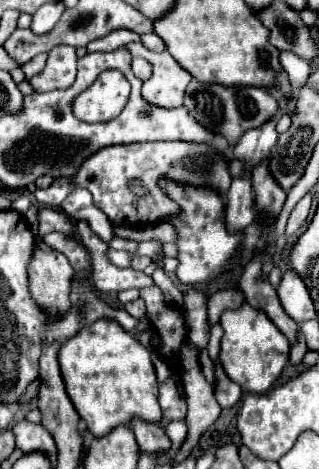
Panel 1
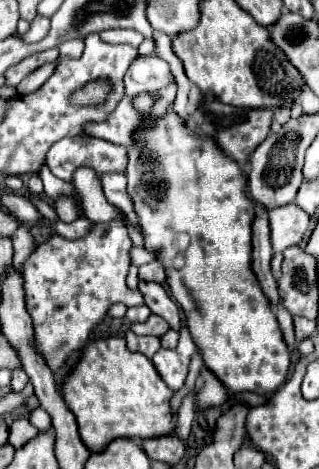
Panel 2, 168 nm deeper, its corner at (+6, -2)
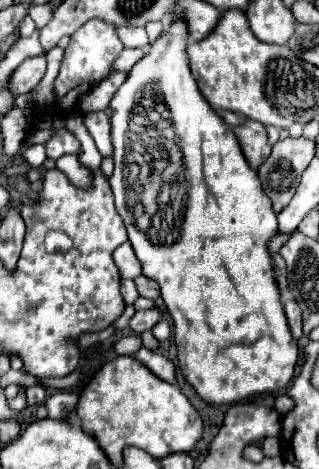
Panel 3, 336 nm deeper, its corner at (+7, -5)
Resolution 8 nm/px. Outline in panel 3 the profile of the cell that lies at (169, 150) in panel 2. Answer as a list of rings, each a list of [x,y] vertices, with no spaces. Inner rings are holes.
[[[174,18],[170,24],[166,24],[166,30],[160,34],[160,38],[148,46],[146,56],[132,66],[126,82],[112,96],[110,126],[112,126],[112,146],[114,146],[114,154],[112,154],[114,172],[110,176],[110,188],[114,192],[116,210],[124,220],[128,240],[136,252],[136,258],[142,264],[142,276],[158,282],[160,296],[174,320],[174,344],[178,348],[178,368],[184,380],[208,404],[234,404],[234,402],[240,402],[244,398],[258,396],[258,394],[282,394],[294,376],[294,368],[298,362],[298,344],[290,334],[290,328],[282,310],[274,258],[268,248],[270,238],[278,234],[278,220],[276,220],[276,214],[272,212],[272,202],[264,194],[256,170],[252,170],[250,164],[246,162],[234,130],[224,124],[220,114],[200,94],[196,80],[192,78],[190,66],[188,66],[186,44],[188,44],[186,22],[184,18]]]

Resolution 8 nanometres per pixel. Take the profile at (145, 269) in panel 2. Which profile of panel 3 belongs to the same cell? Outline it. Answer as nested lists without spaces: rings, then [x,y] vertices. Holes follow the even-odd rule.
[[[138,276],[134,282],[136,282],[136,290],[138,290],[140,296],[150,298],[150,300],[156,300],[160,296],[160,288],[158,288],[156,282],[152,282],[152,280],[144,278],[144,276]]]

